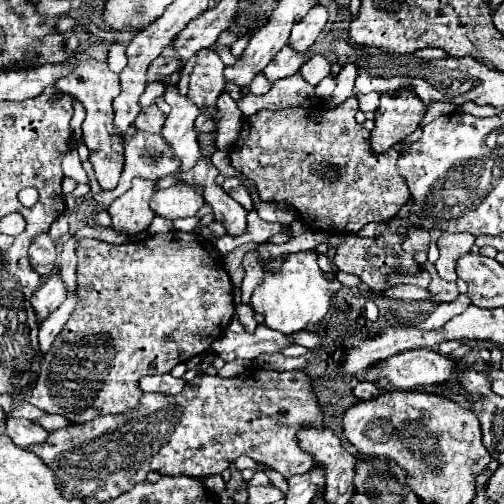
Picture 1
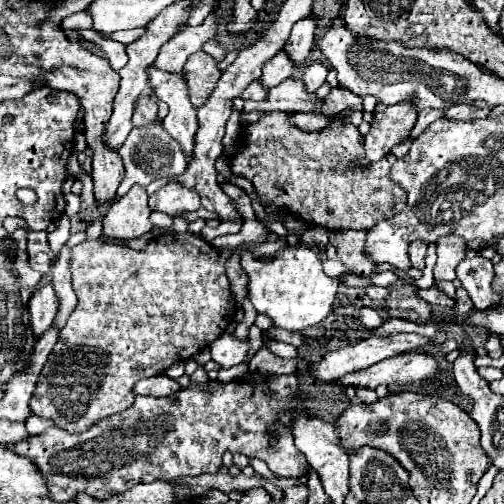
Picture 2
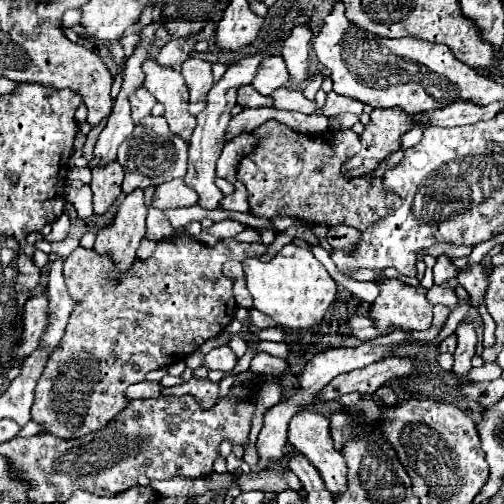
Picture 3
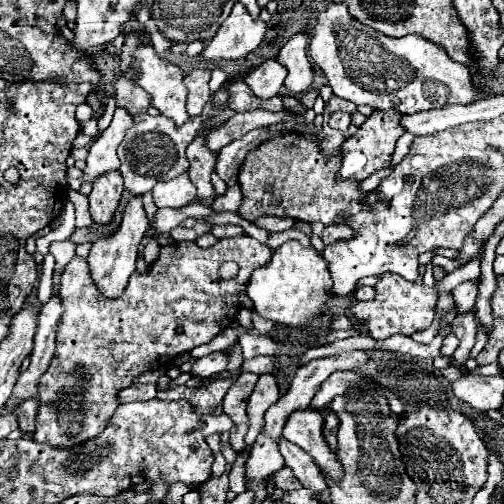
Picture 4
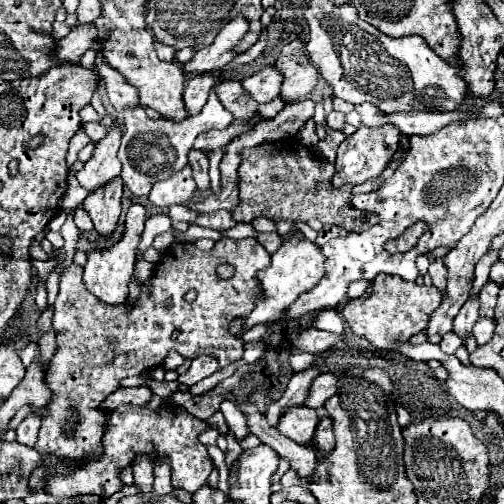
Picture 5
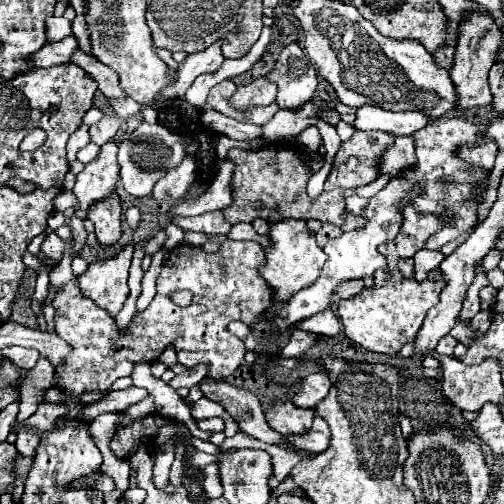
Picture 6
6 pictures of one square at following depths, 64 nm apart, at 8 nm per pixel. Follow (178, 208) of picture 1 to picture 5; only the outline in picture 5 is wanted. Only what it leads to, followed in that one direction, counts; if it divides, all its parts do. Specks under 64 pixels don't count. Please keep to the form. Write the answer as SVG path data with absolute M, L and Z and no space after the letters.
M190 164L178 172L174 172L168 180L156 182L150 192L150 202L154 206L172 206L172 204L186 204L196 190L196 182L192 178Z

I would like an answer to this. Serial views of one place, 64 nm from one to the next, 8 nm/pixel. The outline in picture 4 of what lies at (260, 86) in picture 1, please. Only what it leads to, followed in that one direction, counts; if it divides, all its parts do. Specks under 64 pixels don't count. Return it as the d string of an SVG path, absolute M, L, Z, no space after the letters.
M232 84L232 86L228 86L228 92L230 92L228 106L234 112L248 112L248 110L256 110L256 108L270 110L270 112L284 110L282 102L272 102L272 100L260 100L260 98L256 98L246 84Z

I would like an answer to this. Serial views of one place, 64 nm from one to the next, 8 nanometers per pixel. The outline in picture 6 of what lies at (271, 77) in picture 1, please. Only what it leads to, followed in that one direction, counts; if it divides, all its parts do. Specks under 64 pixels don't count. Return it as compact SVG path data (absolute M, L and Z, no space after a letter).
M262 76L248 86L240 86L228 100L228 104L238 112L246 112L252 106L268 106L274 102L274 98L276 98L276 84L268 84L268 78Z

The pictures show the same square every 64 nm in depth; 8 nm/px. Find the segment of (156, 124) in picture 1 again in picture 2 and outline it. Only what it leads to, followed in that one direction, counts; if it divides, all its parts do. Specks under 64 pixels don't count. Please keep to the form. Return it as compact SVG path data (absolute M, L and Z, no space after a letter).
M144 92L144 94L140 94L140 96L136 98L132 124L134 124L134 126L144 126L144 124L150 124L152 120L158 120L158 118L156 118L156 112L158 112L156 98Z

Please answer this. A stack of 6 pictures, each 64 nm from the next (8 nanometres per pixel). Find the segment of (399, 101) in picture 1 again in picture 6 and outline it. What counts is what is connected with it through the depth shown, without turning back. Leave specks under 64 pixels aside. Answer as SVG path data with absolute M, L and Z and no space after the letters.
M354 132L354 136L340 146L328 182L338 188L358 188L370 184L376 180L376 160L380 160L380 154L392 144L392 140L394 136L388 132Z

